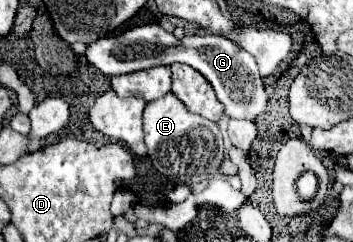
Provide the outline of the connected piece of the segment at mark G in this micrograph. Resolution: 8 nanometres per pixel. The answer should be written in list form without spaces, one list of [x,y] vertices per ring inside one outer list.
[[[145,24],[123,32],[121,36],[99,38],[97,42],[87,46],[85,56],[105,76],[119,76],[119,74],[129,74],[145,68],[155,68],[155,66],[171,66],[175,62],[187,64],[207,78],[207,82],[213,86],[217,94],[217,100],[225,106],[225,114],[229,118],[255,120],[267,108],[265,106],[267,94],[255,58],[251,58],[251,54],[247,54],[247,50],[243,50],[235,42],[221,36],[175,38],[159,24]]]

